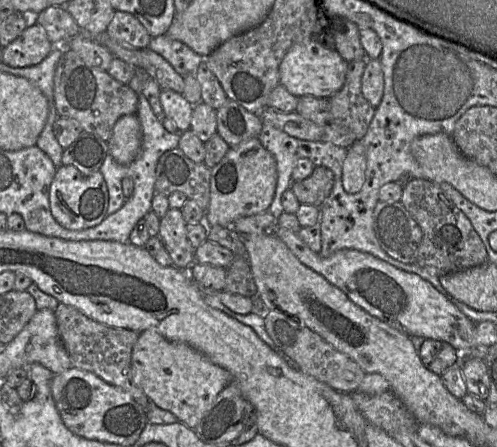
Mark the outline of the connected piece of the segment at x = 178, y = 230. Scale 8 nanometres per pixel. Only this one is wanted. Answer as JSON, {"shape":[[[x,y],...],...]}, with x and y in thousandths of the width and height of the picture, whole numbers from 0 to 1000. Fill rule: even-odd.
{"shape":[[[340,465],[322,490],[318,528],[338,564],[348,595],[378,604],[392,588],[390,555],[376,532],[374,497],[364,468]]]}

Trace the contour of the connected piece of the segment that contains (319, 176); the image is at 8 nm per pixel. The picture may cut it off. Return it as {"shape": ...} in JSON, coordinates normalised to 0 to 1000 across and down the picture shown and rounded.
{"shape":[[[634,371],[628,389],[606,405],[588,405],[584,423],[604,456],[646,463],[672,414],[672,389],[654,371]]]}

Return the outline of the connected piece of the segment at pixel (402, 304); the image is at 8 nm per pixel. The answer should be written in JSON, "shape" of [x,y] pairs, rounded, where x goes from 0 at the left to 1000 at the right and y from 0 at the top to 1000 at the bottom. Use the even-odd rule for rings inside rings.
{"shape":[[[557,490],[553,523],[602,584],[686,647],[716,682],[789,734],[823,754],[843,752],[899,765],[924,790],[942,787],[954,779],[958,723],[865,631],[839,613],[801,602],[742,566],[714,557],[686,557],[664,575],[646,575],[642,566],[628,562],[596,521],[563,508]]]}

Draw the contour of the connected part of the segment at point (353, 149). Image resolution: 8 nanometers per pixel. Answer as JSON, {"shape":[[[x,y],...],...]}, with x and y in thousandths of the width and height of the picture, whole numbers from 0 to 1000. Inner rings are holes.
{"shape":[[[724,313],[698,331],[698,347],[688,374],[688,414],[698,432],[722,430],[734,409],[738,376],[736,338]]]}

